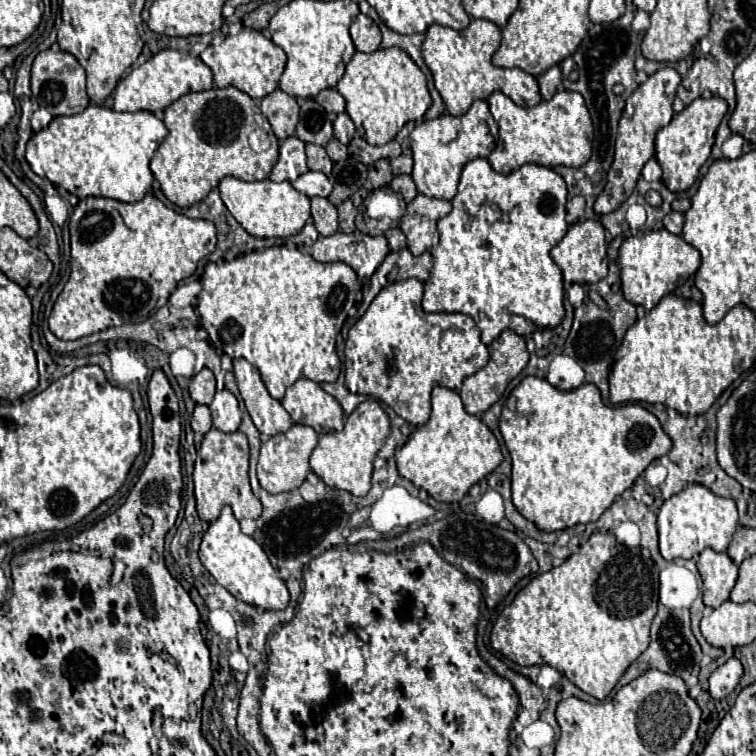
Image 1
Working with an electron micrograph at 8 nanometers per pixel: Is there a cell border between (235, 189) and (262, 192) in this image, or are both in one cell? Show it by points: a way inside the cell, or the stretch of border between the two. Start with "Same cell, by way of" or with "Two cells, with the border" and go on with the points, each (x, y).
Same cell, by way of (247, 202)

